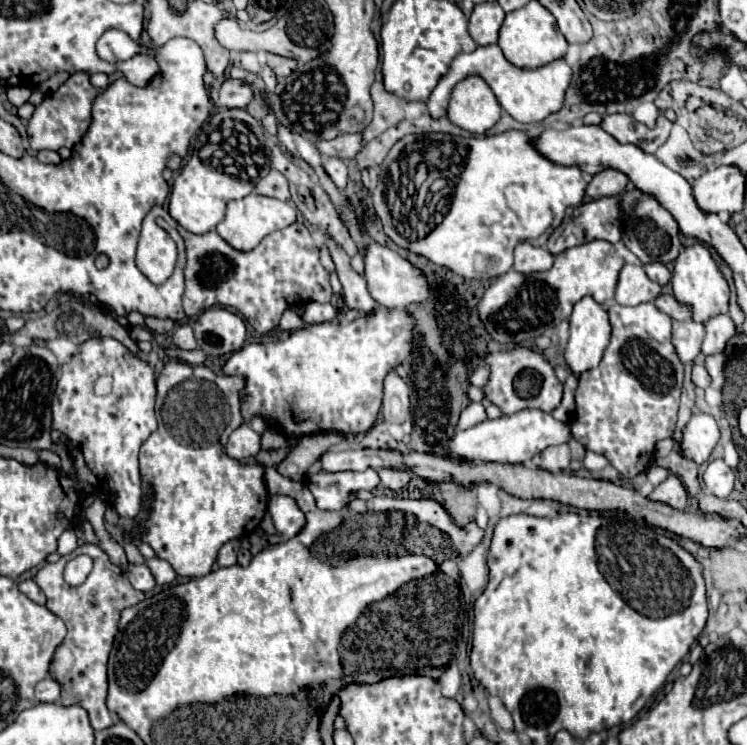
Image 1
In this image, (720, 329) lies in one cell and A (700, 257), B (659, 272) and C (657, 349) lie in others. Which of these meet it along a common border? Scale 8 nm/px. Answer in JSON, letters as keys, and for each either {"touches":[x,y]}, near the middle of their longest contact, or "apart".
{"A":{"touches":[714,315]},"B":"apart","C":"apart"}

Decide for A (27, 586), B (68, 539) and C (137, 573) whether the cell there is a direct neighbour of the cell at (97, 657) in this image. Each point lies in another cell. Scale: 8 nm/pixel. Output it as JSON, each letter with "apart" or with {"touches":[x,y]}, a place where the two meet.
{"A":{"touches":[40,589]},"B":{"touches":[70,552]},"C":{"touches":[132,584]}}

